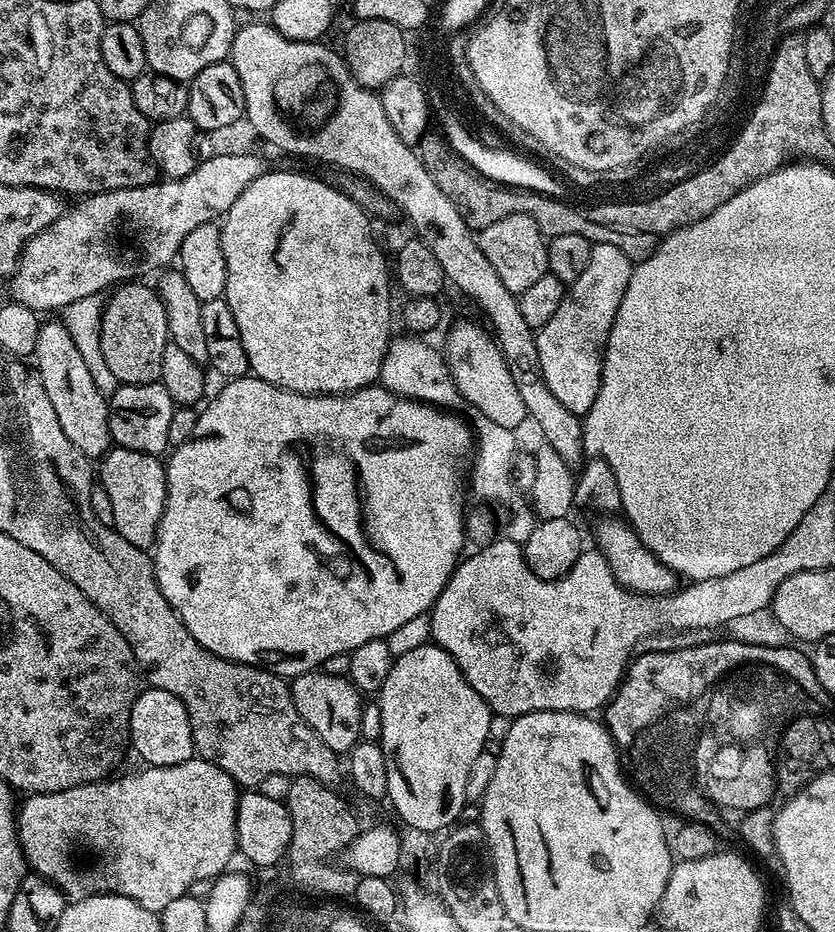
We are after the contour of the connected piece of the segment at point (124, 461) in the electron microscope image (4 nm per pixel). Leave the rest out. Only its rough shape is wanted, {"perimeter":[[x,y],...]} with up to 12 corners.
{"perimeter":[[113,446],[99,461],[112,527],[156,543],[168,493],[159,455]]}

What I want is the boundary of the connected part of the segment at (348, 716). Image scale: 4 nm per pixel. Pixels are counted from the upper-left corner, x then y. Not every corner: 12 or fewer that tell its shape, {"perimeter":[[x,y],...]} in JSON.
{"perimeter":[[303,672],[298,714],[338,754],[361,743],[365,701],[347,676]]}

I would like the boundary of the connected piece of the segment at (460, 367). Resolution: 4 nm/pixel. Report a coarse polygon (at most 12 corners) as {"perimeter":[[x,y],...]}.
{"perimeter":[[472,322],[444,345],[461,399],[515,431],[525,402],[495,337]]}

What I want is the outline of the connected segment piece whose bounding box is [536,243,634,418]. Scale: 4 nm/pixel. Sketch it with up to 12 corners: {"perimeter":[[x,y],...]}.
{"perimeter":[[593,245],[536,332],[550,394],[594,406],[634,262]]}

